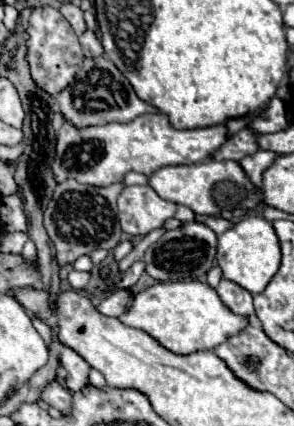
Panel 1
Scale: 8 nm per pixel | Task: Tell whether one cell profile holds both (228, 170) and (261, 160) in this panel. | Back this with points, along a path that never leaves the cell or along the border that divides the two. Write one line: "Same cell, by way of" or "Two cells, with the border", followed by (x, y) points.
Two cells, with the border (239, 162), (239, 165), (241, 165), (242, 170), (245, 172), (246, 178), (249, 178), (251, 185), (253, 185), (254, 190), (256, 192), (261, 191)

